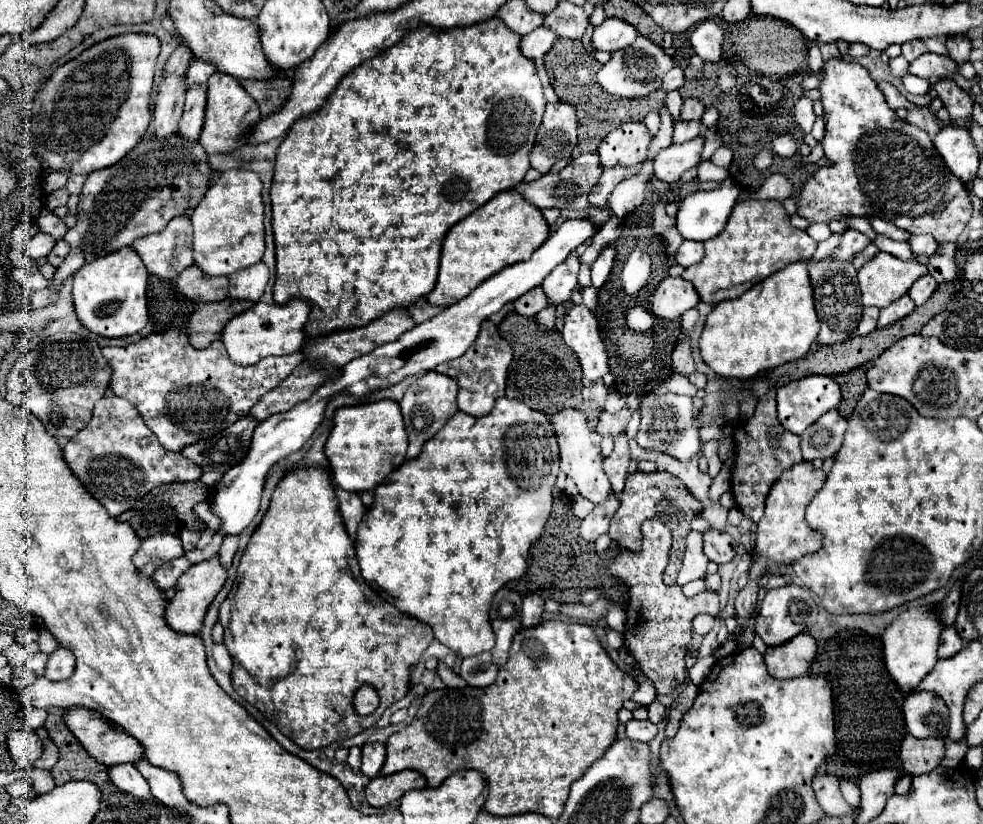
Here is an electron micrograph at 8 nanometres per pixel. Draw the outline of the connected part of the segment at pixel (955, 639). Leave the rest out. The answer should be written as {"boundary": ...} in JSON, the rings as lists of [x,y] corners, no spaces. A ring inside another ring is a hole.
{"boundary":[[[944,627],[942,635],[940,635],[940,645],[938,645],[938,657],[940,659],[948,659],[952,655],[956,655],[962,649],[962,639],[960,635],[954,631],[954,627]]]}

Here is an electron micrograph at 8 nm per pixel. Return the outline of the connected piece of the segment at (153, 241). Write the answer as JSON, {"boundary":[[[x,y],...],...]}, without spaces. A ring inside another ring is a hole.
{"boundary":[[[174,217],[164,231],[136,239],[132,247],[138,251],[150,275],[160,279],[176,279],[186,267],[194,263],[190,217]]]}

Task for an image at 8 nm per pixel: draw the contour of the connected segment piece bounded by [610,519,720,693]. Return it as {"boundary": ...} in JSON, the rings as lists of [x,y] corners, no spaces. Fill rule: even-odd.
{"boundary":[[[654,519],[654,535],[642,539],[642,549],[632,553],[622,549],[620,555],[612,561],[610,573],[624,581],[630,591],[630,607],[626,611],[628,623],[624,633],[624,645],[630,655],[640,665],[642,673],[654,683],[658,693],[672,693],[686,679],[684,653],[690,641],[690,625],[698,613],[708,613],[718,617],[718,595],[712,591],[704,591],[692,599],[684,597],[680,587],[664,585],[662,573],[666,569],[666,561],[670,557],[672,535],[670,529]]]}

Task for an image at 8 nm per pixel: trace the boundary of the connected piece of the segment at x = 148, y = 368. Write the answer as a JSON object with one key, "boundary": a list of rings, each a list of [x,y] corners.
{"boundary":[[[184,329],[148,333],[138,343],[130,343],[126,347],[104,347],[102,355],[114,369],[110,389],[114,391],[114,395],[124,397],[136,405],[144,423],[152,429],[166,451],[182,451],[184,447],[198,443],[200,439],[210,439],[218,433],[220,427],[228,427],[240,417],[248,415],[250,407],[254,407],[254,403],[258,403],[258,399],[262,399],[266,391],[274,389],[278,381],[286,379],[292,369],[304,361],[304,353],[298,351],[286,357],[266,357],[254,367],[236,367],[236,363],[230,363],[222,341],[214,341],[206,349],[194,349],[188,343]]]}

